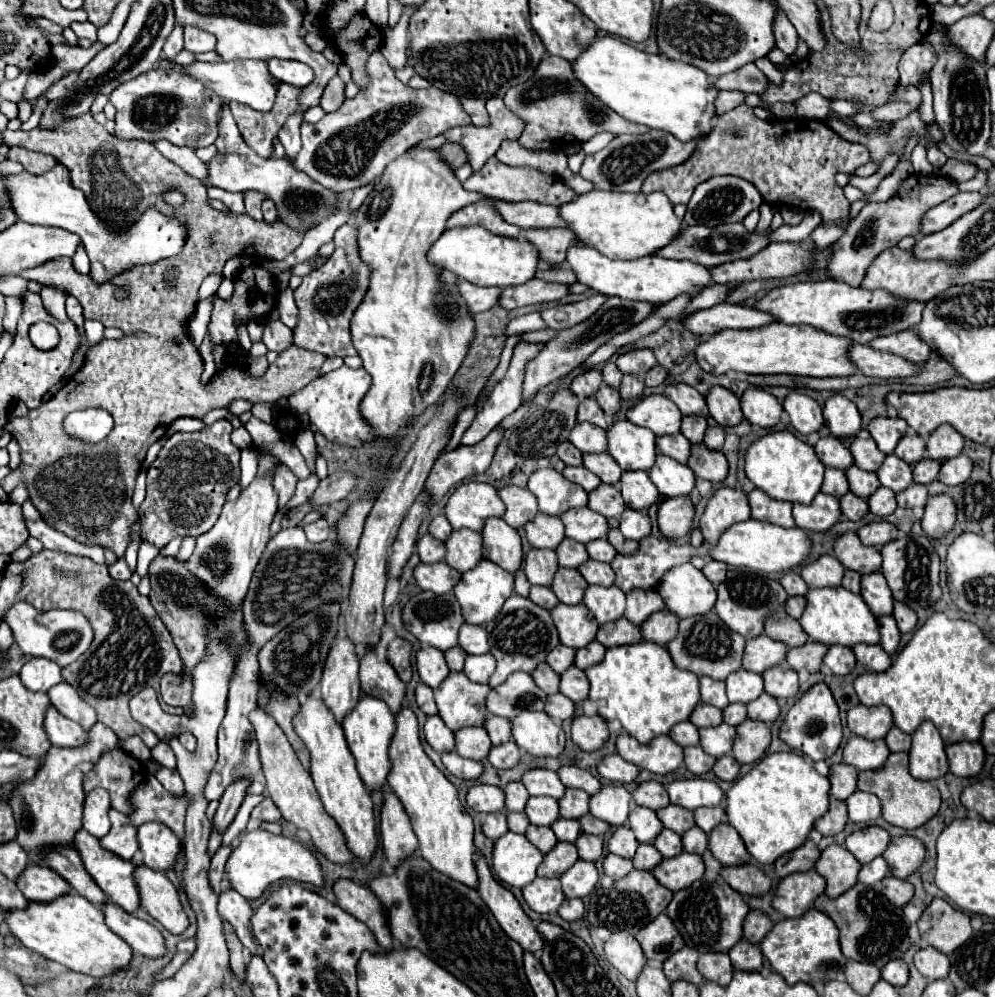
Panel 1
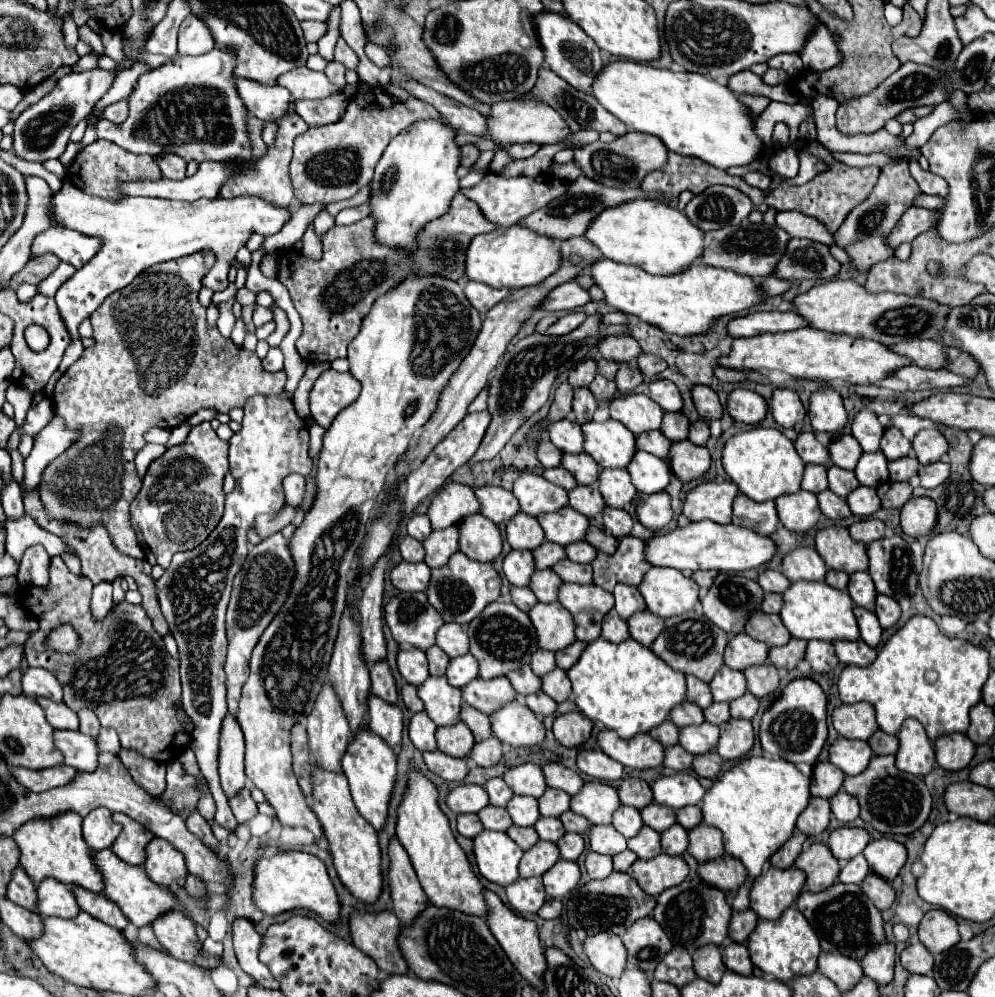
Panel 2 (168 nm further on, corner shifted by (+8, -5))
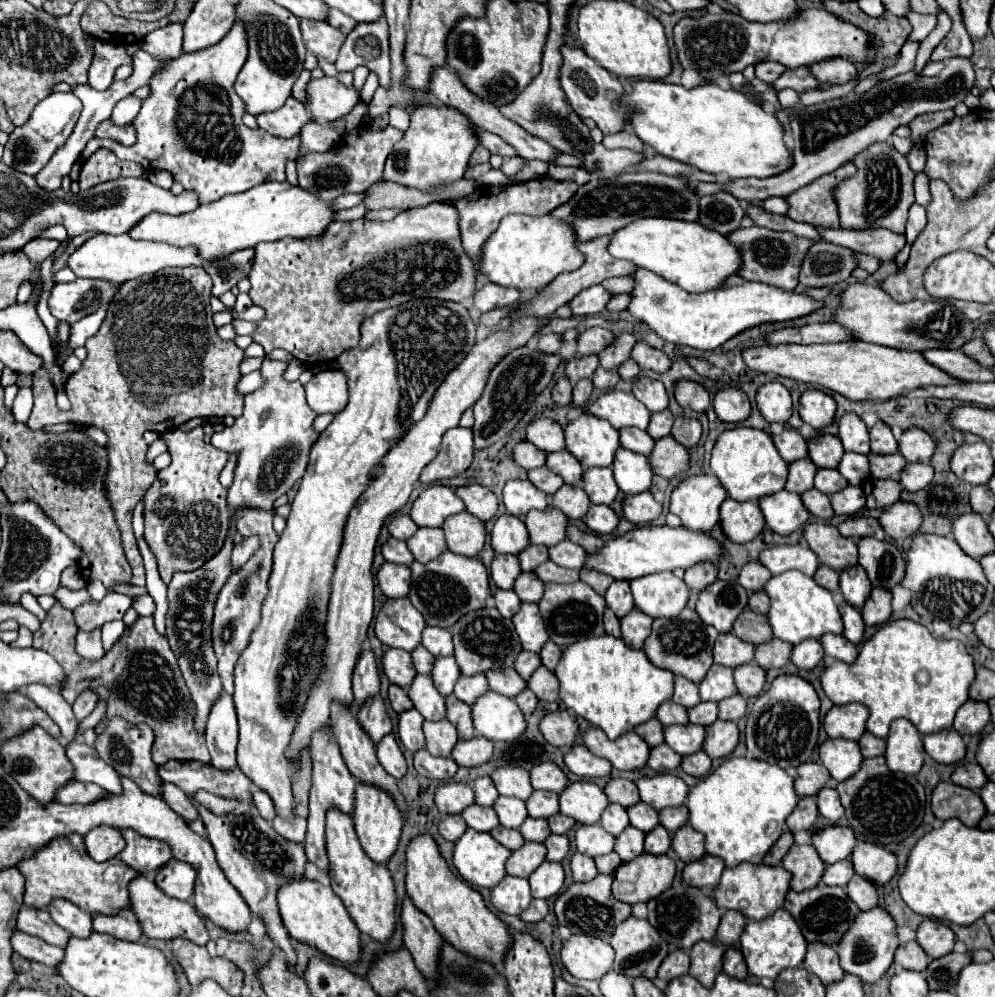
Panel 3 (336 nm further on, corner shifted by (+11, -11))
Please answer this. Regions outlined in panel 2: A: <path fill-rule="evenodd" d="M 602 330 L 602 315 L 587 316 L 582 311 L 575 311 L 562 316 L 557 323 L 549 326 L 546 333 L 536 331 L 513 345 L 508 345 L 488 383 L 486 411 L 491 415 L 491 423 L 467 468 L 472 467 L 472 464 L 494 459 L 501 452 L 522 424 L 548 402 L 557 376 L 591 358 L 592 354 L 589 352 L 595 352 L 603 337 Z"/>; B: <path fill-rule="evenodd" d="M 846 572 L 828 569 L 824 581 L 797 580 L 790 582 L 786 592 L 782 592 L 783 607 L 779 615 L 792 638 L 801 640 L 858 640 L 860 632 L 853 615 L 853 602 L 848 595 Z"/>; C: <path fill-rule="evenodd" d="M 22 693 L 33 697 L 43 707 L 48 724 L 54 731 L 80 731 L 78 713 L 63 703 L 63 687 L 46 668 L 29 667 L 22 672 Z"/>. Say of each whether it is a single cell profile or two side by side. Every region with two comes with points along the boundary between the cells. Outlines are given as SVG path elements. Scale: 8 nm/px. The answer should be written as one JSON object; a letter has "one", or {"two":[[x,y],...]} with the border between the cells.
{"A":{"two":[[587,316],[577,327],[567,333],[562,335],[545,333]]},"B":{"two":[[824,581],[839,590],[845,591]]},"C":{"two":[[33,697],[39,695],[62,703]]}}

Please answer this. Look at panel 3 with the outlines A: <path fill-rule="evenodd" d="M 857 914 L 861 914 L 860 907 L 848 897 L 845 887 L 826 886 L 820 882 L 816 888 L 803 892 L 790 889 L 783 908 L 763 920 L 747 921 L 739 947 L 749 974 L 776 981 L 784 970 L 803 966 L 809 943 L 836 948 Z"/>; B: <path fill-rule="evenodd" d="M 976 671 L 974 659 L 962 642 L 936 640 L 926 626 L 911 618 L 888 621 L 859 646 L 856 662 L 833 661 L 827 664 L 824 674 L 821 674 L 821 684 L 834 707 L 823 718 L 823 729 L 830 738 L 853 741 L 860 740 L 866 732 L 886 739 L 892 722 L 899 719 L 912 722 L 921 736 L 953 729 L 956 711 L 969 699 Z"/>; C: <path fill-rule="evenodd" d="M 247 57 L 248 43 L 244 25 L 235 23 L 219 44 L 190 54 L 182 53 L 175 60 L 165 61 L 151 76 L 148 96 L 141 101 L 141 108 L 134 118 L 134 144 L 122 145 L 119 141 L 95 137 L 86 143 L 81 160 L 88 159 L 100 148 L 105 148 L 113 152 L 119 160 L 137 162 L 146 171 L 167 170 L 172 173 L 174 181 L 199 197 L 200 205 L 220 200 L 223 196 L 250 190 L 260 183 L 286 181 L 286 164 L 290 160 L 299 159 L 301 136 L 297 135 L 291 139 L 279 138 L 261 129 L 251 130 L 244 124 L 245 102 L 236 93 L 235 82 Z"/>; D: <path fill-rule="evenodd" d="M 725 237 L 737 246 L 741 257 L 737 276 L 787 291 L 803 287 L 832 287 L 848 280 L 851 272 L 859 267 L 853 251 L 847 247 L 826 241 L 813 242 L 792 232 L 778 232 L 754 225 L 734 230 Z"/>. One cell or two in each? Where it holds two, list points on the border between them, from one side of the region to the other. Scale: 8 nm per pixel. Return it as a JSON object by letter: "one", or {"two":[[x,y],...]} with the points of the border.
{"A":{"two":[[783,906],[796,924],[809,942]]},"B":{"two":[[834,705],[843,705],[851,702],[862,703],[869,712],[865,724],[867,731]]},"C":"one","D":{"two":[[813,242],[807,248],[801,261],[798,272],[799,287]]}}

